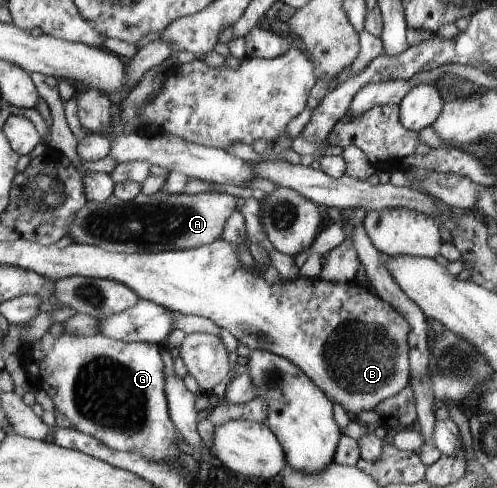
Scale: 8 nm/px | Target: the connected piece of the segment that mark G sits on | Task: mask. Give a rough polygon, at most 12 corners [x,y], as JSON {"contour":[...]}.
{"contour":[[47,331],[17,354],[54,411],[176,463],[161,346]]}

